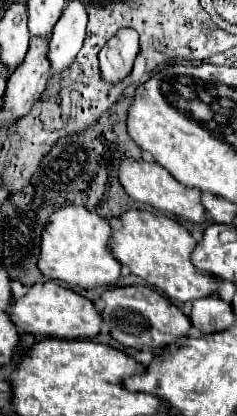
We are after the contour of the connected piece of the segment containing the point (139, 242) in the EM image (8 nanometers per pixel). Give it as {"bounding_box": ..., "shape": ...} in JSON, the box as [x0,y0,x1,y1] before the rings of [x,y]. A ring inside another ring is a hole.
{"bounding_box":[109,210,219,302],"shape":[[[129,210],[119,218],[123,222],[123,228],[113,230],[109,248],[113,256],[135,276],[143,278],[149,286],[161,290],[167,298],[175,302],[191,302],[217,294],[219,280],[215,276],[209,276],[207,272],[197,272],[197,268],[193,268],[191,254],[197,246],[197,240],[183,224],[169,216],[153,214],[149,210]]]}

